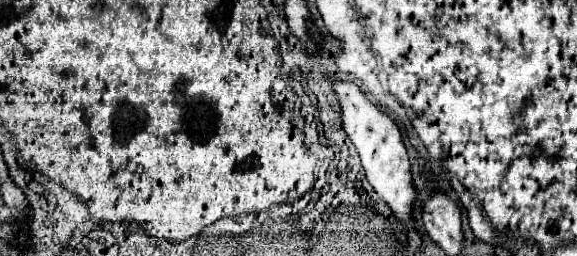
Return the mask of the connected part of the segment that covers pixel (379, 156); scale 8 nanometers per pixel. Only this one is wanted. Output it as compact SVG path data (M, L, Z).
M328 78L332 84L332 92L340 104L340 118L342 128L350 136L352 144L356 146L362 166L366 170L366 178L376 190L376 194L392 208L394 216L400 222L408 222L412 218L412 202L416 200L416 190L410 176L410 162L406 154L406 146L402 142L402 134L390 114L382 112L376 104L372 104L364 92L354 84L338 78Z

